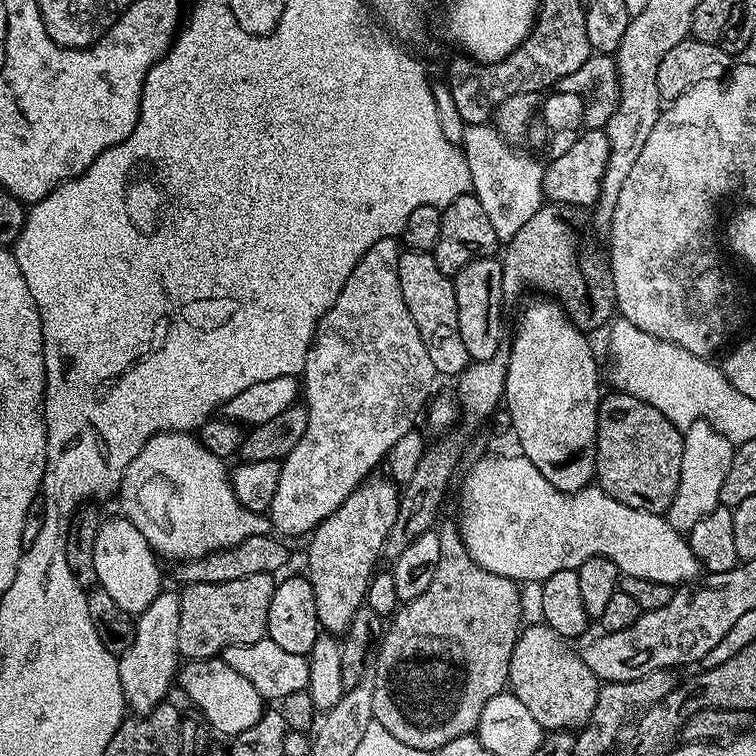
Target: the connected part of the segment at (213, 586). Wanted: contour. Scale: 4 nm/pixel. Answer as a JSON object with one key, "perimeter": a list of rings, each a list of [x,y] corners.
{"perimeter":[[[273,573],[250,574],[250,578],[234,578],[234,582],[198,582],[183,585],[178,614],[178,650],[185,661],[210,660],[219,657],[230,646],[253,644],[265,639],[270,614],[270,598],[278,583]]]}

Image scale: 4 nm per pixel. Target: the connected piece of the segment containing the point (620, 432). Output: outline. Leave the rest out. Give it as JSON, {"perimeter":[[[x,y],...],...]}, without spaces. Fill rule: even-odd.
{"perimeter":[[[610,392],[601,399],[598,410],[595,483],[610,498],[634,506],[634,510],[667,513],[682,474],[682,432],[641,398]]]}

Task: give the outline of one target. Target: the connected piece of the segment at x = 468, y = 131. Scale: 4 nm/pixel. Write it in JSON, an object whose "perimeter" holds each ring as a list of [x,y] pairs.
{"perimeter":[[[489,123],[465,124],[460,149],[470,169],[473,195],[482,202],[484,211],[489,215],[495,236],[507,242],[544,202],[541,190],[544,170],[541,161],[516,151],[519,149]]]}

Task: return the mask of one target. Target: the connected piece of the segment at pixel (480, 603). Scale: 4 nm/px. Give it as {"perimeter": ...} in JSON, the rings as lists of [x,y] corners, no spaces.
{"perimeter":[[[455,523],[442,524],[438,528],[440,545],[438,546],[438,570],[434,570],[434,582],[430,582],[430,586],[426,586],[426,591],[423,594],[418,594],[418,598],[401,603],[396,610],[396,615],[387,621],[382,632],[382,639],[378,644],[378,651],[374,656],[376,676],[374,675],[372,680],[372,693],[374,694],[372,718],[386,730],[390,730],[390,734],[394,734],[394,738],[398,742],[406,742],[406,746],[414,746],[414,750],[422,750],[426,754],[435,753],[442,746],[446,746],[446,742],[450,742],[454,738],[475,733],[478,722],[482,718],[482,710],[486,710],[486,702],[490,702],[490,698],[505,691],[508,682],[510,654],[514,650],[516,637],[520,635],[522,627],[522,621],[520,621],[521,585],[510,578],[490,574],[490,570],[478,566],[478,562],[474,562],[474,558],[470,558],[466,546],[462,542],[459,527]]]}

